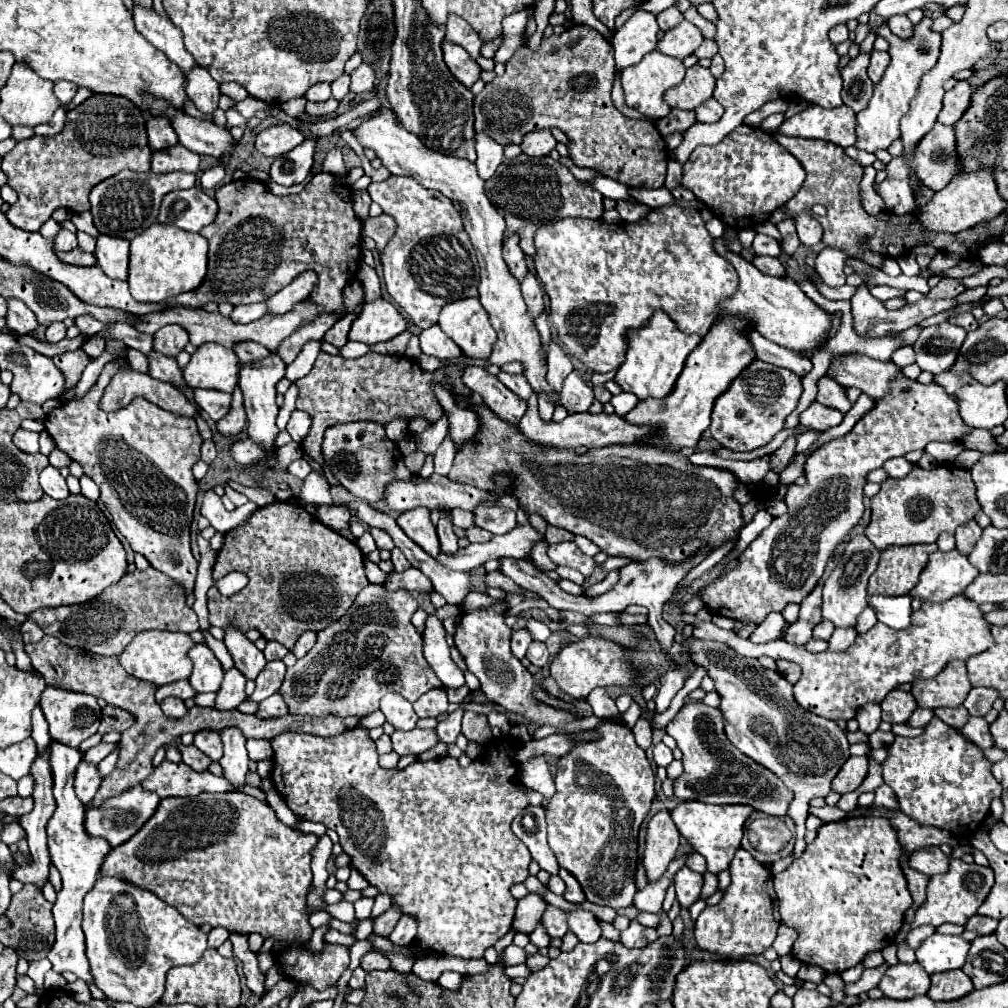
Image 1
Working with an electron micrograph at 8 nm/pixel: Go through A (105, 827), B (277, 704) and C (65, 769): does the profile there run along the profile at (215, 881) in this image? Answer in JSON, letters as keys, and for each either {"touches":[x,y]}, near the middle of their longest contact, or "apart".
{"A":{"touches":[140,828]},"B":"apart","C":{"touches":[104,861]}}

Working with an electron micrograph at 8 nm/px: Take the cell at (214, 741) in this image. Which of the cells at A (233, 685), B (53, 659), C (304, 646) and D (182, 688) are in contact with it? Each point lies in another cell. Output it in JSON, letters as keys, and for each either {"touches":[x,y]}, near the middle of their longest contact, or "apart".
{"A":"apart","B":{"touches":[208,728]},"C":"apart","D":"apart"}

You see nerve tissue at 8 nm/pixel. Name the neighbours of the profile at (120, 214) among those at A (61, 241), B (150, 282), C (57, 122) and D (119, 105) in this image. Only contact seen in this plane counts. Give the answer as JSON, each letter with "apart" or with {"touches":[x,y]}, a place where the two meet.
{"A":"apart","B":{"touches":[143,231]},"C":"apart","D":{"touches":[109,177]}}

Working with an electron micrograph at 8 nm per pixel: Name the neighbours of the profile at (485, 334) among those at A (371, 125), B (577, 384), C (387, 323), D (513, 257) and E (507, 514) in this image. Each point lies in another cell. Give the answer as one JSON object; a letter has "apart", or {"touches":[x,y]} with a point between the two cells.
{"A":{"touches":[492,327]},"B":"apart","C":"apart","D":"apart","E":"apart"}

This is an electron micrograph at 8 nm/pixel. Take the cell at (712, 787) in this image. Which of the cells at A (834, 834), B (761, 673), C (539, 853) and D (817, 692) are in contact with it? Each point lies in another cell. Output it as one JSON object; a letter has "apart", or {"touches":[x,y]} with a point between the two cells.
{"A":"apart","B":{"touches":[756,761]},"C":"apart","D":"apart"}

